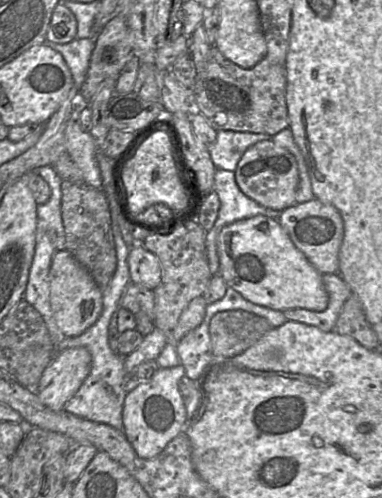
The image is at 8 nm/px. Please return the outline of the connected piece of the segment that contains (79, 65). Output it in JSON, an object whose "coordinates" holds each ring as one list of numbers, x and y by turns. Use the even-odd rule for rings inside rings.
{"coordinates":[[95,38,74,39,66,44,45,40,44,44,59,52,71,71,74,86,80,90,87,74]]}

